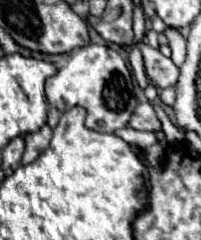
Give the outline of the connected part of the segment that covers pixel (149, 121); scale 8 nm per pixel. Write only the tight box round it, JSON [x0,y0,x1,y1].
[129,102,161,132]

